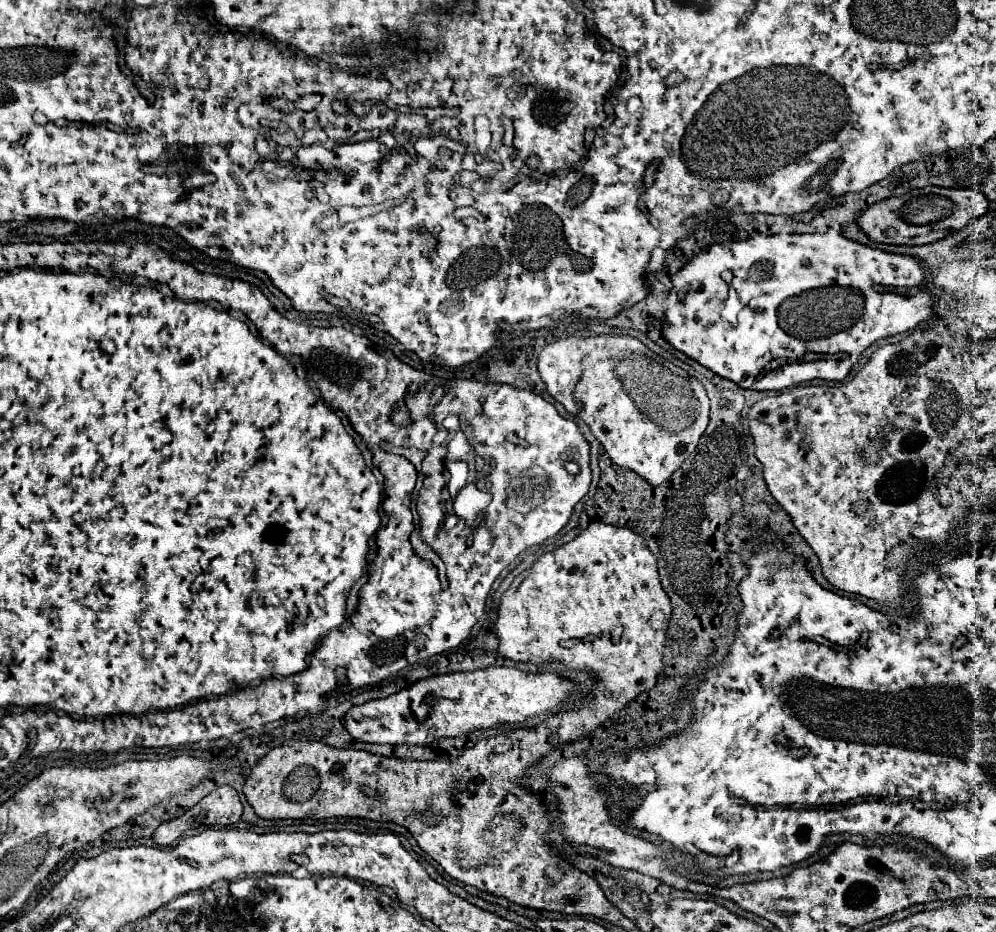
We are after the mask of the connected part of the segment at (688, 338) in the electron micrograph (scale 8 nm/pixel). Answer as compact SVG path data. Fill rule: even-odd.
M778 233L714 243L706 251L696 253L672 275L672 291L680 299L670 299L664 311L666 323L670 323L670 327L662 325L664 339L716 375L734 381L742 389L756 391L780 391L812 379L842 381L864 349L876 339L914 329L932 315L934 303L934 297L924 289L924 265L920 259L884 253L830 233ZM728 271L734 275L730 285L724 277ZM728 287L738 291L740 303L744 305L736 327L720 317ZM836 353L848 353L850 359L836 361L832 359Z

